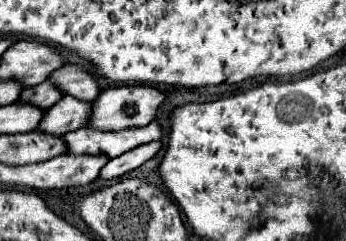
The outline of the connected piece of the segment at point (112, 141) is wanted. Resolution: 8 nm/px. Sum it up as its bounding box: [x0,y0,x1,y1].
[65,122,163,158]

